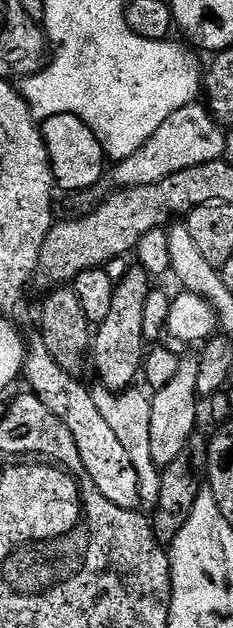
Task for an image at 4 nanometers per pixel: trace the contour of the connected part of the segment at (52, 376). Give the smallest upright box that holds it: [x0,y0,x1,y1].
[23,338,141,510]

